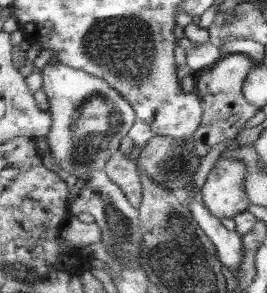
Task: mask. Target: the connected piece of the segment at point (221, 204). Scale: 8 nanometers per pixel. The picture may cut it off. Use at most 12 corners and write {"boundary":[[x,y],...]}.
{"boundary":[[221,158],[201,188],[220,221],[247,210],[248,169]]}

